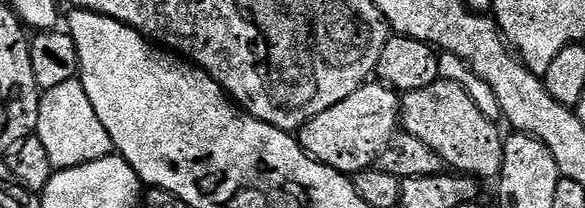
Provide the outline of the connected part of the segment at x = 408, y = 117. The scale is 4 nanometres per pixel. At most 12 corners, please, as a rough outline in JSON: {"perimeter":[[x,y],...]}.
{"perimeter":[[456,82],[400,100],[400,124],[455,173],[493,181],[503,133]]}

